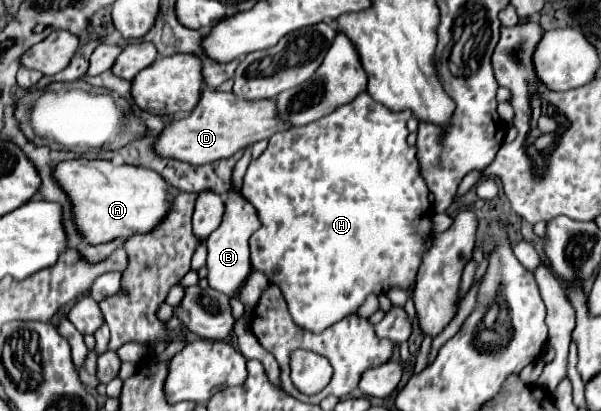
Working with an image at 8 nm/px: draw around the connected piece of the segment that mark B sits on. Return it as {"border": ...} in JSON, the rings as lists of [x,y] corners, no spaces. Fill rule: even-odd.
{"border":[[[230,191],[226,195],[226,213],[224,219],[220,223],[220,227],[208,237],[206,245],[208,245],[208,283],[212,289],[234,297],[240,289],[240,285],[244,283],[244,279],[248,277],[248,273],[252,271],[252,261],[250,261],[250,247],[248,247],[248,239],[252,235],[252,231],[256,231],[256,227],[260,227],[256,209],[246,203],[246,199],[242,199],[242,195]]]}

